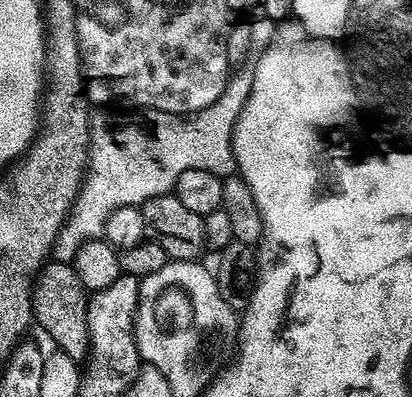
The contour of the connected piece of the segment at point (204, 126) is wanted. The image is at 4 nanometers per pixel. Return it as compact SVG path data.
M244 63L231 70L226 87L214 103L204 109L195 110L187 115L167 111L153 112L152 125L124 125L111 130L115 135L115 143L91 142L88 154L88 167L84 181L76 196L72 209L64 219L64 226L58 231L56 242L52 245L51 260L75 262L77 254L84 243L92 238L99 238L104 232L106 219L120 206L143 206L145 201L163 193L171 193L178 183L178 175L182 171L210 171L221 179L233 176L237 172L236 156L232 150L232 132L236 126L242 107L246 107L246 99L250 95L250 87L254 83L255 64Z

